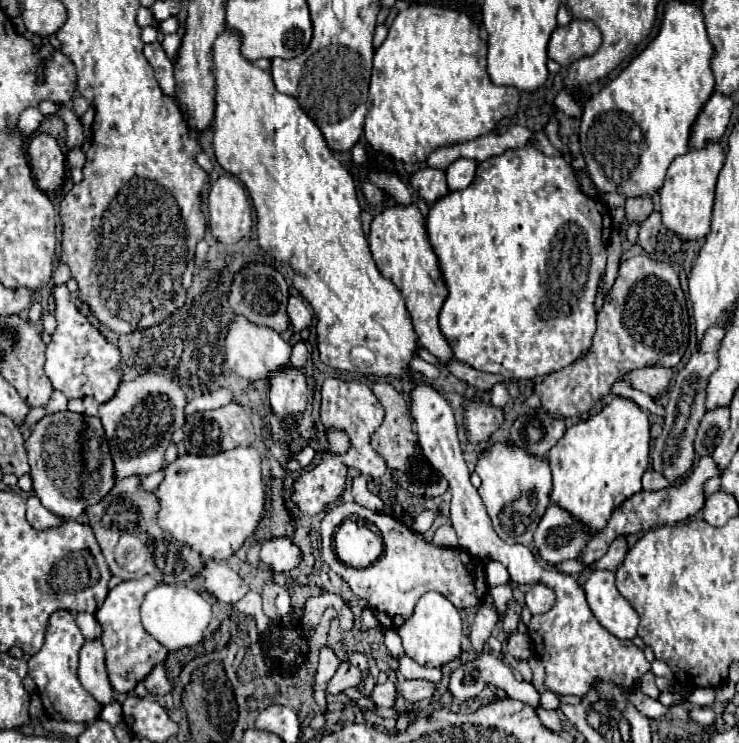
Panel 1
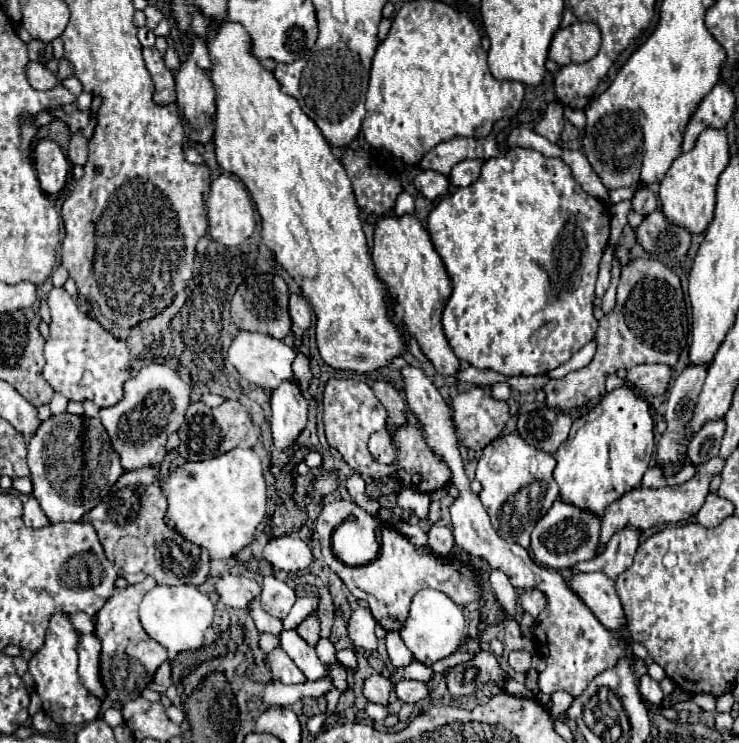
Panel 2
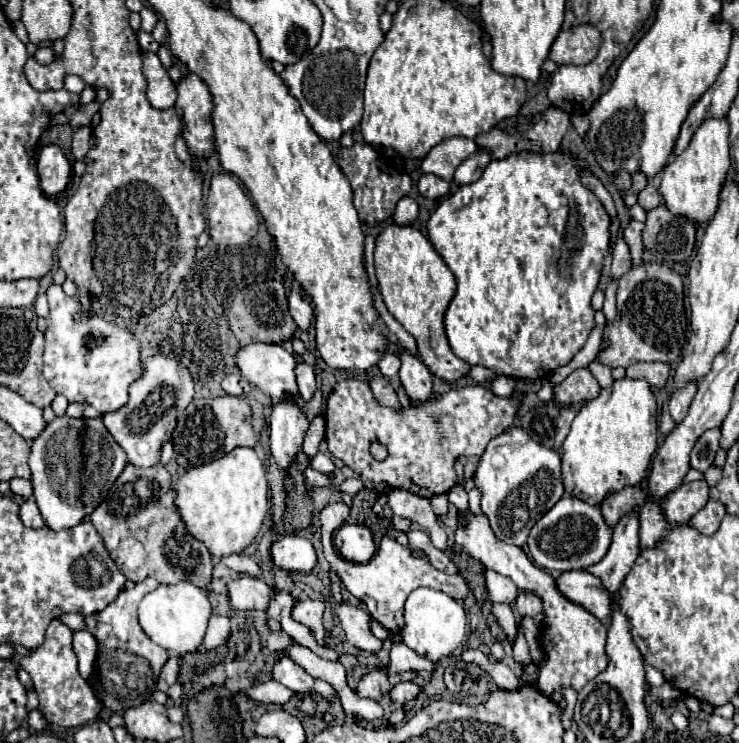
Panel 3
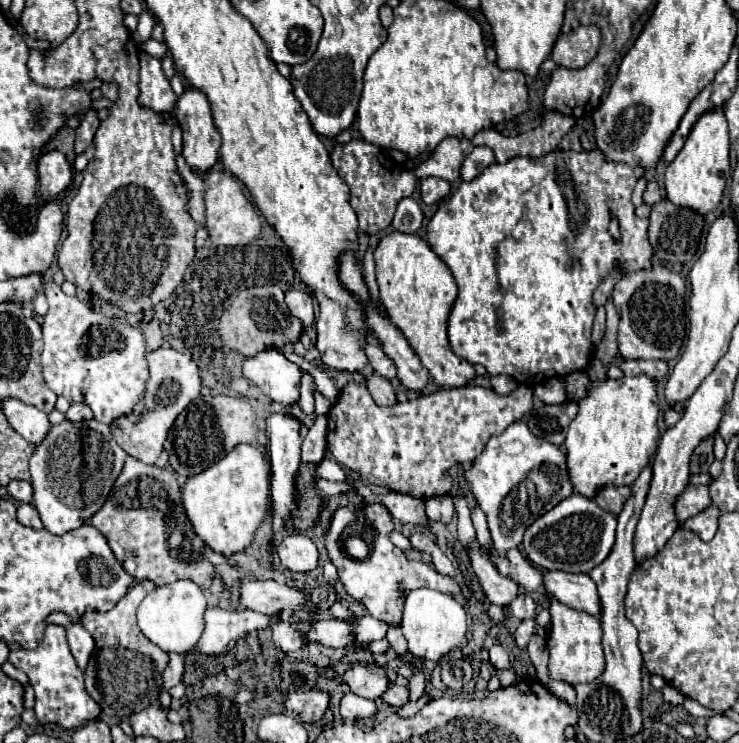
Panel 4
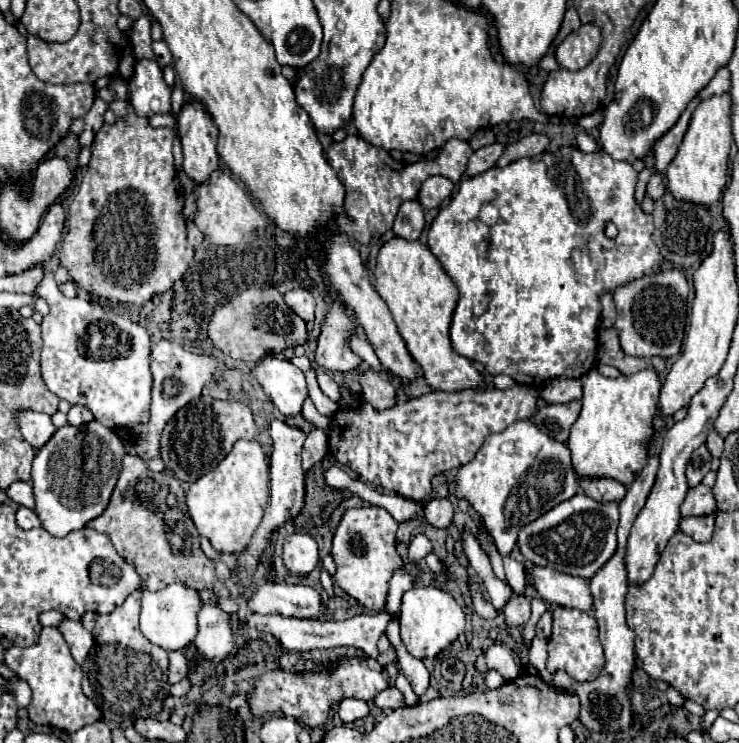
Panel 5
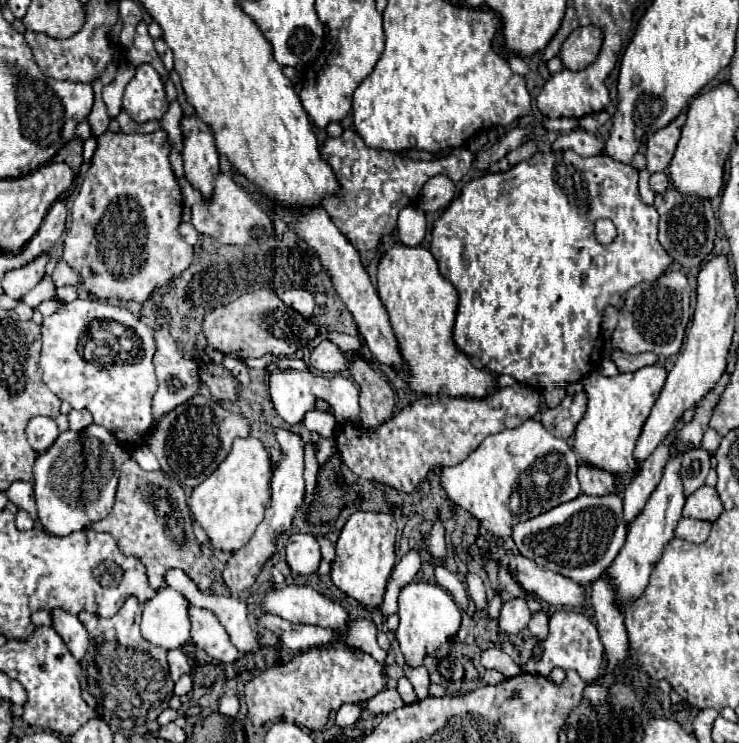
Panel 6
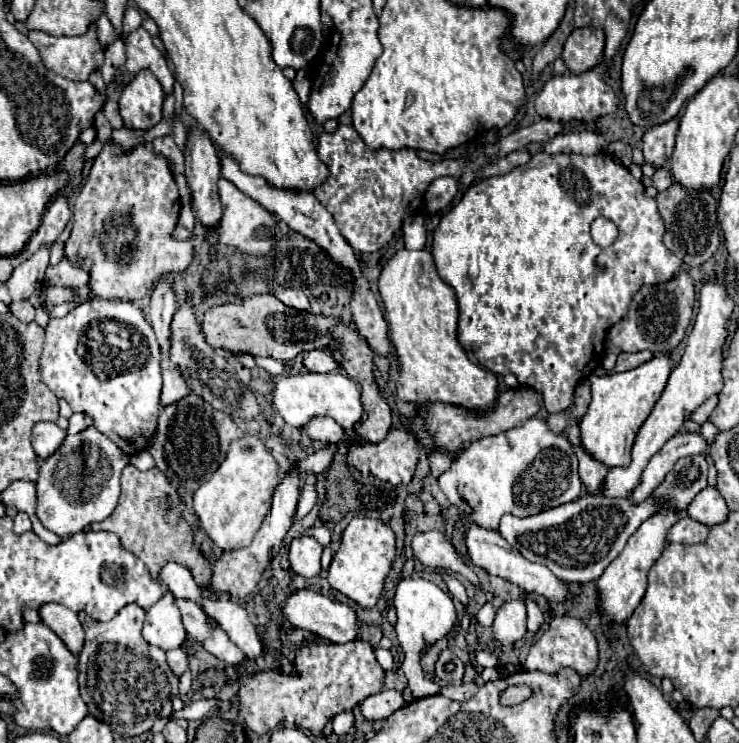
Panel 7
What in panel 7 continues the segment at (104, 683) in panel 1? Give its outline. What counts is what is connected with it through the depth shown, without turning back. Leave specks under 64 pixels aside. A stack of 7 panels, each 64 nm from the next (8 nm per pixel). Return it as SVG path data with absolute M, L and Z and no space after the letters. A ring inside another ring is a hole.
M44 604L40 608L40 616L42 622L64 640L68 650L78 656L84 646L84 628L78 616L62 604Z

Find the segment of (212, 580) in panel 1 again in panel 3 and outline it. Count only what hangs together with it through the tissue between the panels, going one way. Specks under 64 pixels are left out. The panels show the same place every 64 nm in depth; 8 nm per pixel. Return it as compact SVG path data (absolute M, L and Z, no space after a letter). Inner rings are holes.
M242 576L228 582L228 602L236 610L266 610L270 586L264 580Z

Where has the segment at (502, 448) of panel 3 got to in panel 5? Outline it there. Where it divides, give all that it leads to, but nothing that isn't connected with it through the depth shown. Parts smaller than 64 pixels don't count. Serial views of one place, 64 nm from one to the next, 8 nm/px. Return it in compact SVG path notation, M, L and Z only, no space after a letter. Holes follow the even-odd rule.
M520 420L504 432L488 436L474 460L464 464L456 474L456 496L468 500L480 514L504 562L510 560L520 528L572 498L576 492L578 480L568 446L546 436L530 420Z

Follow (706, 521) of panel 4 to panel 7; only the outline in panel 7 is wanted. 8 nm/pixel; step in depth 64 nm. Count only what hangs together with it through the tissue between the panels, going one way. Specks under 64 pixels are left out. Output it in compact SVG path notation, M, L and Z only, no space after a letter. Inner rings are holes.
M682 516L668 532L668 542L680 542L680 544L700 544L708 536L708 526L700 524L688 516Z

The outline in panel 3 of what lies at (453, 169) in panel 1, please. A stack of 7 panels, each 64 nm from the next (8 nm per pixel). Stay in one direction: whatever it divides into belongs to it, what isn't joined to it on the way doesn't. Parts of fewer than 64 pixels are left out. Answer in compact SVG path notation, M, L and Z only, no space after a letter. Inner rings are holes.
M480 150L480 152L476 152L476 154L472 154L470 158L466 158L458 168L456 168L456 172L454 172L454 182L456 184L472 184L472 182L476 182L480 176L482 176L482 172L484 172L484 168L486 168L486 164L490 162L490 154L486 152L486 150Z

